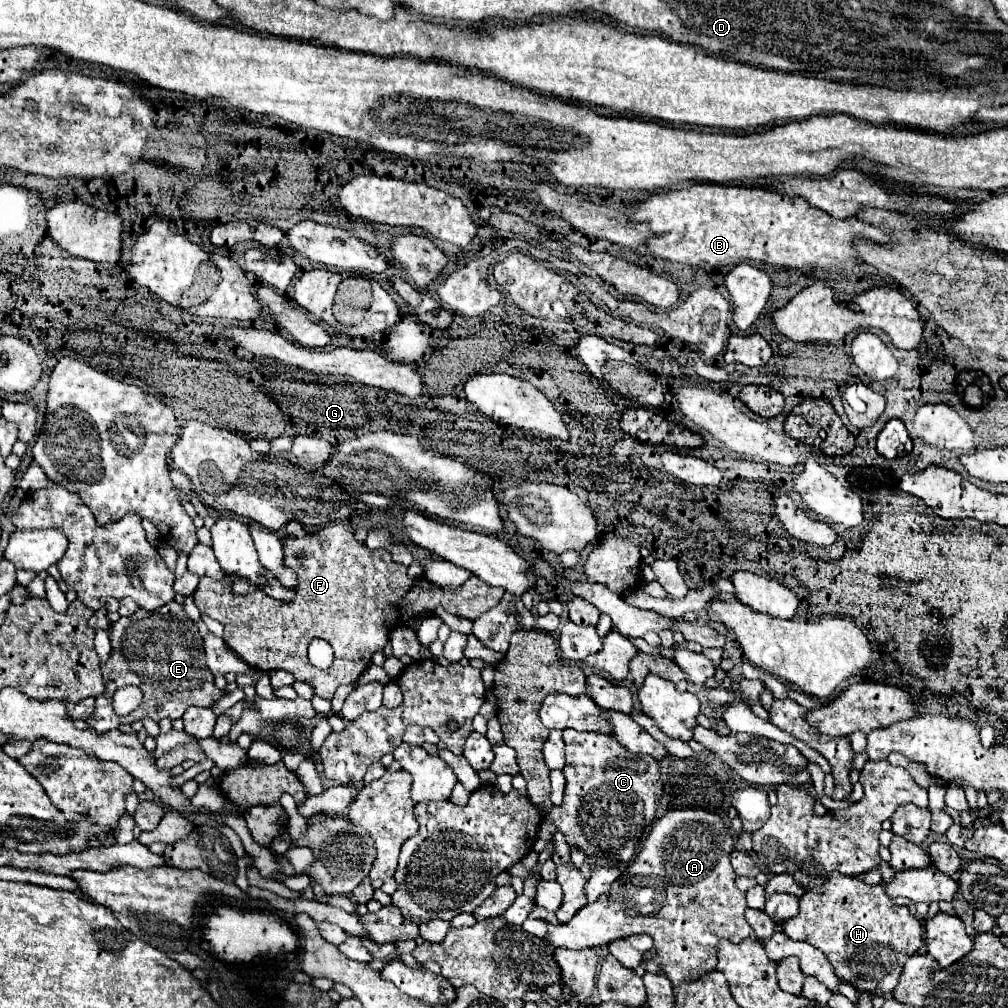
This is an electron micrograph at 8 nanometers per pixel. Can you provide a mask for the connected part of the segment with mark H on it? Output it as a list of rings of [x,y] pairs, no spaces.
[[[839,872],[829,874],[823,886],[809,888],[801,896],[799,914],[783,922],[783,934],[791,940],[805,940],[811,946],[819,948],[831,962],[837,978],[845,980],[859,992],[869,992],[871,996],[891,994],[899,982],[905,960],[913,956],[923,944],[921,920],[907,906],[895,906],[885,894],[883,886],[871,886],[859,878],[843,876]]]

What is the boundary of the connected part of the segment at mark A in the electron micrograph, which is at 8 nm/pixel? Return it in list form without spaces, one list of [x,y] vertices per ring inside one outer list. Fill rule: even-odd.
[[[703,808],[669,810],[665,816],[655,820],[649,836],[645,838],[643,850],[625,866],[621,878],[613,884],[613,888],[597,902],[581,908],[571,922],[559,926],[547,924],[547,940],[555,948],[583,950],[605,946],[611,940],[619,940],[631,934],[649,934],[655,940],[657,948],[657,972],[663,972],[673,986],[679,986],[687,980],[697,980],[715,968],[717,944],[721,940],[739,944],[739,940],[751,936],[751,926],[745,920],[745,892],[735,886],[737,874],[729,862],[733,848],[733,832],[725,826],[719,814]]]

